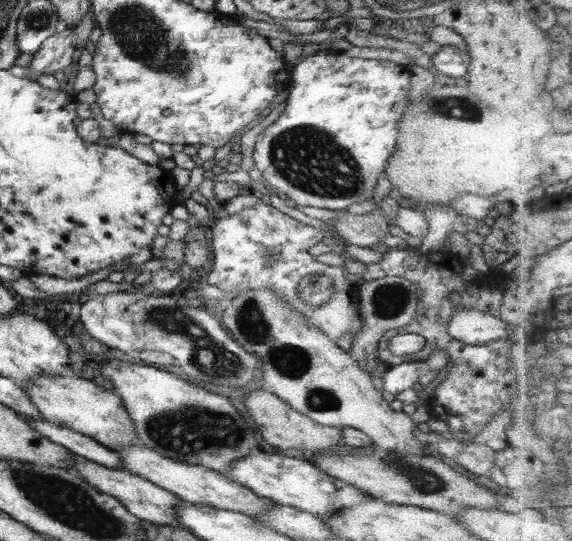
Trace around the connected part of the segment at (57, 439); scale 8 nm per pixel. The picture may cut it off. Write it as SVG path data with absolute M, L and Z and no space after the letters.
M42 418L26 420L35 431L47 437L51 442L62 445L76 456L86 458L109 469L123 470L120 455L114 453L111 448L98 443L94 438L73 429L50 423L50 421L42 420Z

